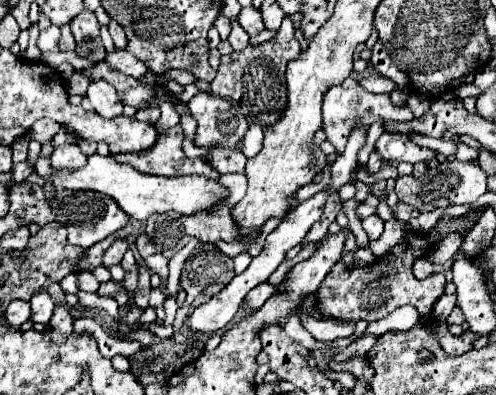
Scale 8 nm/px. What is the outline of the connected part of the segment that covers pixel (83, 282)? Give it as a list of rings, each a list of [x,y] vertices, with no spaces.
[[[80,272],[80,276],[78,276],[78,288],[80,288],[80,290],[96,292],[98,286],[100,286],[100,282],[94,278],[92,272]]]

